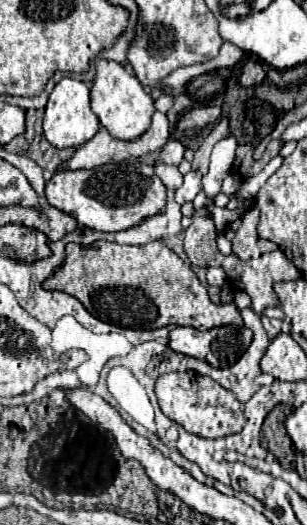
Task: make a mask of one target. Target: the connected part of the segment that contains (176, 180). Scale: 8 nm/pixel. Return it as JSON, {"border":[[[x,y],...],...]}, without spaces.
{"border":[[[155,163],[155,173],[157,177],[163,181],[163,185],[171,191],[175,191],[181,183],[183,183],[183,175],[179,173],[179,169],[175,165],[167,165],[167,163]]]}

